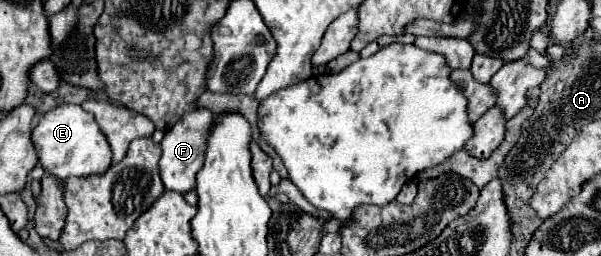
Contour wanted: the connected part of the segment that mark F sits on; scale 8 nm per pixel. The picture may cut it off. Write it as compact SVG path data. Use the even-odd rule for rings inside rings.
M207 108L203 110L193 110L183 114L183 118L167 130L161 146L163 146L163 156L159 160L159 170L161 170L161 180L167 190L187 194L189 190L195 188L195 176L199 168L203 168L205 162L205 150L207 150L207 138L209 132L215 124L215 114Z

